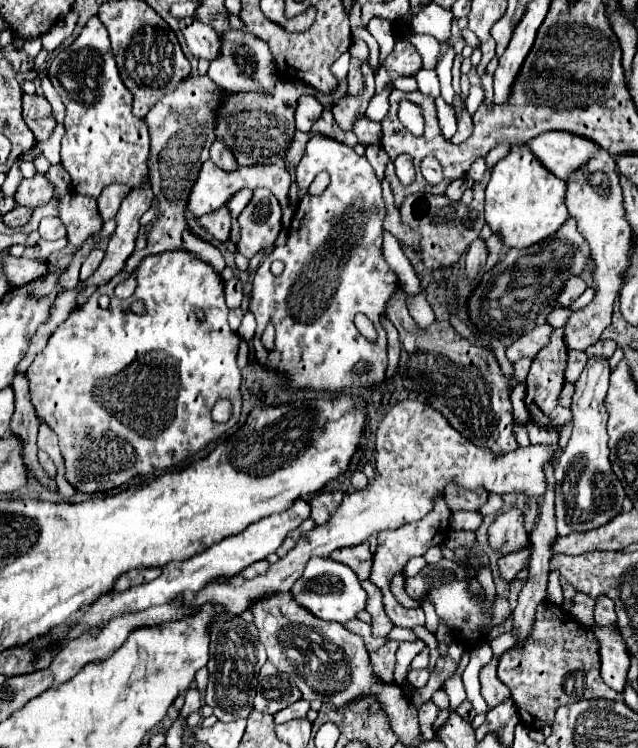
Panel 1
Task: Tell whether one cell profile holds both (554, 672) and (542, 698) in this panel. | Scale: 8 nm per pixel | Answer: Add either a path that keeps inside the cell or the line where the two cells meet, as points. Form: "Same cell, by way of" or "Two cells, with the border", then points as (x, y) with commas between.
Same cell, by way of (546, 685)

